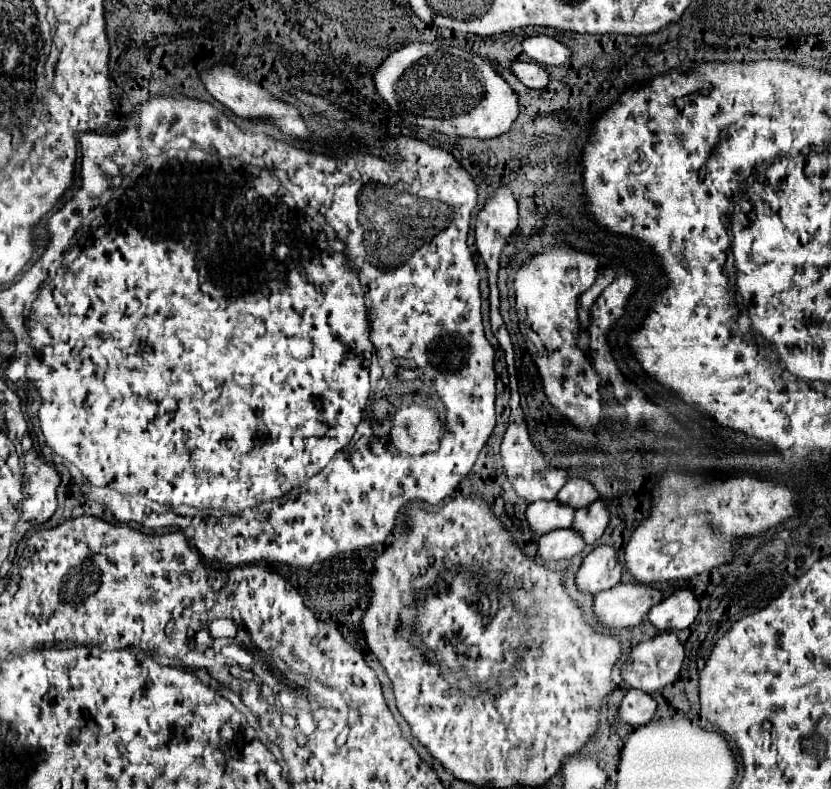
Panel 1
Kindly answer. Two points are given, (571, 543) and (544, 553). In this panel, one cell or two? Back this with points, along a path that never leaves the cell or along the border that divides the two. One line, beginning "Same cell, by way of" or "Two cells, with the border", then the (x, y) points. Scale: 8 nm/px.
Same cell, by way of (558, 550)

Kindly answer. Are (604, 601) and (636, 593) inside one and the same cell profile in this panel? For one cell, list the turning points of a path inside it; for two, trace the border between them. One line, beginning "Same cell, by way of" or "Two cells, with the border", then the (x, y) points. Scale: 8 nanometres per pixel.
Same cell, by way of (620, 594)

